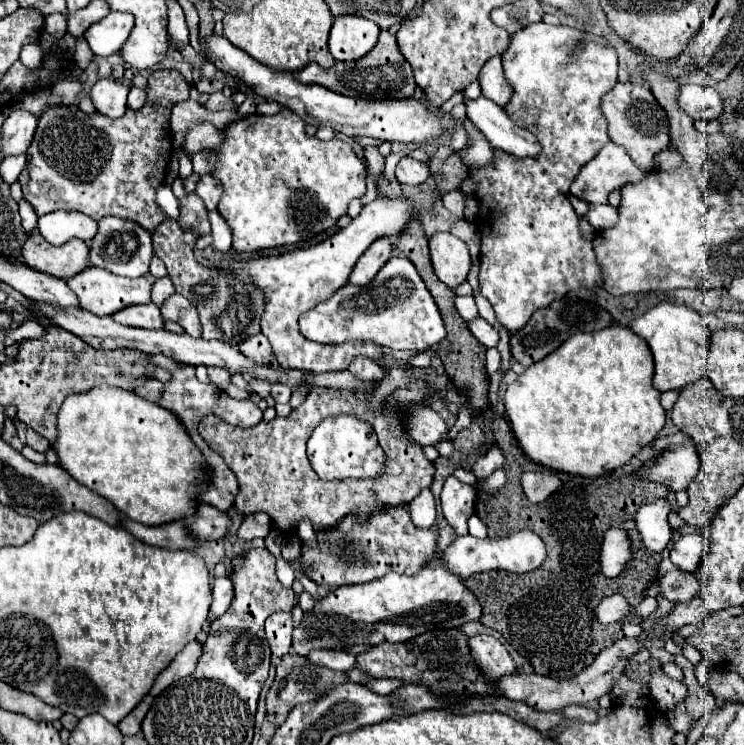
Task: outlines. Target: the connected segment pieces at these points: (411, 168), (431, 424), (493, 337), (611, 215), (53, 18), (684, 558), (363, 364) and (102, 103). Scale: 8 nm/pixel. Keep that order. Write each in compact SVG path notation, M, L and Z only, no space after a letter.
M404 156L400 158L398 166L396 166L396 180L402 184L402 186L418 186L422 184L426 178L430 176L430 168L426 162L420 162L420 160L414 160L410 156Z
M428 406L408 410L408 432L420 446L434 446L442 440L450 440L446 422Z
M476 318L472 322L468 322L468 328L474 332L474 336L486 346L492 348L498 342L498 332L484 320L484 318Z
M590 204L584 218L592 224L594 230L604 230L618 222L618 210L610 204Z
M50 14L45 17L44 31L52 35L55 39L60 40L67 32L68 14Z
M698 532L682 534L672 550L670 550L670 560L676 568L684 572L696 572L696 566L702 562L702 556L706 554L706 538Z
M362 356L354 358L348 370L350 370L356 378L366 380L366 382L368 382L368 380L380 380L380 378L382 378L382 368L380 368L374 360L362 358Z
M114 78L98 80L90 92L96 110L108 118L120 118L126 112L128 108L126 96L128 96L128 86L114 82Z

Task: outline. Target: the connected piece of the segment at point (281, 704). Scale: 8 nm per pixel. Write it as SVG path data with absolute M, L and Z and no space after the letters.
M288 654L286 658L282 658L280 666L276 668L276 680L266 696L266 708L268 708L268 720L276 726L280 726L288 712L298 706L298 704L304 704L304 702L310 702L314 698L318 698L320 694L328 692L330 688L338 686L338 684L344 684L346 682L346 674L344 672L332 672L328 668L322 668L322 666L314 666L314 664L308 664L306 658L298 656L298 654Z

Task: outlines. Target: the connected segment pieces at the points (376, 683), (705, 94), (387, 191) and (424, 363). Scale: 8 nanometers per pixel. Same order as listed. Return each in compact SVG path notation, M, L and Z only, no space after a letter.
M378 678L378 680L370 680L366 684L372 692L380 694L380 696L386 696L386 694L392 694L396 688L400 688L400 682L398 680L386 680L386 678Z
M684 84L678 104L694 120L716 120L722 114L722 98L718 92L700 84Z
M380 178L378 180L378 192L382 194L382 196L400 196L402 194L402 186L394 180L394 182L384 182L384 178Z
M428 348L428 350L412 356L410 362L412 362L412 366L416 366L416 368L428 368L428 366L430 366L430 360L432 360L434 356L436 356L436 350L434 350L434 348Z

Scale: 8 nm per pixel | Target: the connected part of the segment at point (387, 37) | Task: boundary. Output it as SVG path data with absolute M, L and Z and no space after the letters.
M382 30L376 46L362 56L360 60L350 60L350 62L336 62L332 68L324 70L320 64L308 64L306 68L300 68L298 72L292 72L292 76L298 82L304 84L320 84L328 90L334 90L344 96L352 98L364 98L364 100L386 100L386 98L406 98L412 96L416 90L416 82L412 76L410 64L404 60L396 36L390 30Z

